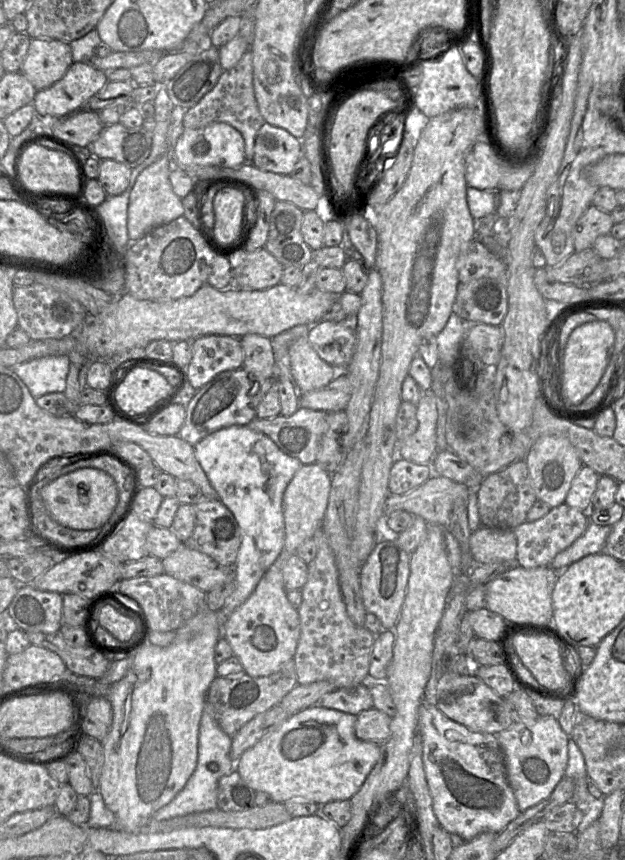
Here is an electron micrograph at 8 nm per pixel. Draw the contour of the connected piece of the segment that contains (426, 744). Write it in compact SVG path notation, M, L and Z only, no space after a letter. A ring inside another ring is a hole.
M423 699L418 712L418 737L433 812L445 831L458 834L466 842L485 831L501 832L519 815L520 810L506 776L504 754L494 734L471 731Z

